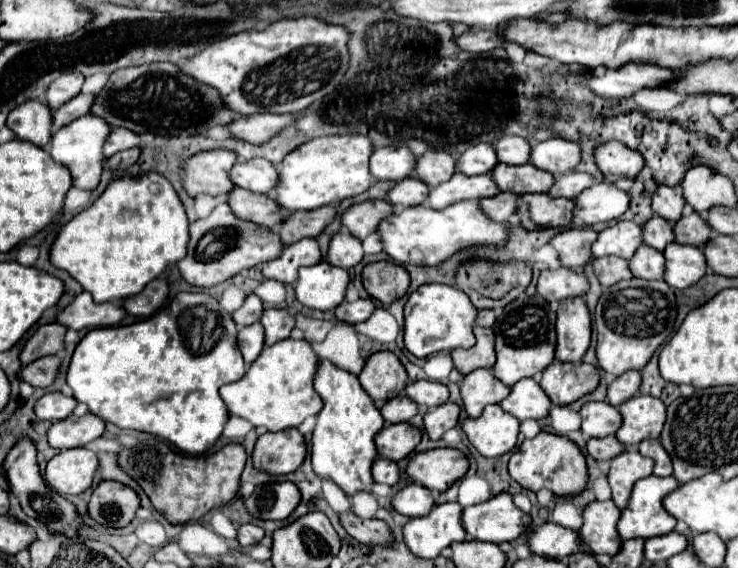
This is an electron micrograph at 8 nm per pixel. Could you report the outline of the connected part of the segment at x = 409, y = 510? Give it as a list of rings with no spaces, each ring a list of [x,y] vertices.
[[[410,483],[392,497],[392,509],[408,517],[422,517],[428,513],[432,505],[434,493],[418,483]]]

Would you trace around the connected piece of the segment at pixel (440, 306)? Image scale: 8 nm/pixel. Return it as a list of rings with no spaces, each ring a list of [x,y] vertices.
[[[420,285],[406,301],[404,305],[404,345],[406,349],[416,355],[416,357],[428,357],[432,353],[438,351],[452,351],[452,349],[468,349],[474,345],[474,333],[472,333],[472,325],[474,325],[474,317],[476,317],[476,309],[472,307],[470,299],[466,297],[466,293],[462,293],[456,287],[450,285]]]

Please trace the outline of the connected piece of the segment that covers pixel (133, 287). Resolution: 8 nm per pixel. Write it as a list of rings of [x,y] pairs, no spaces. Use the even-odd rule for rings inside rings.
[[[122,173],[120,177],[110,179],[104,193],[88,209],[80,211],[66,225],[62,225],[50,247],[50,263],[68,271],[84,291],[92,293],[96,303],[120,301],[138,295],[146,283],[156,279],[166,269],[168,263],[180,261],[186,255],[188,239],[188,219],[170,181],[158,173]]]

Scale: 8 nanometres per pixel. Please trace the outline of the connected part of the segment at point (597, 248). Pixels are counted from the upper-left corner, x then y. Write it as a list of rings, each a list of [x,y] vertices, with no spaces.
[[[618,221],[616,225],[598,233],[598,239],[592,243],[592,255],[616,255],[630,259],[634,255],[634,249],[638,249],[638,245],[642,243],[640,233],[642,231],[638,225],[634,225],[634,221]]]

